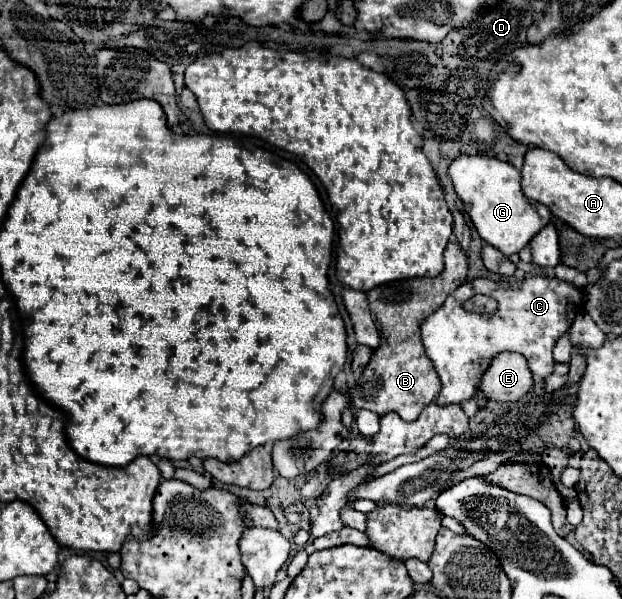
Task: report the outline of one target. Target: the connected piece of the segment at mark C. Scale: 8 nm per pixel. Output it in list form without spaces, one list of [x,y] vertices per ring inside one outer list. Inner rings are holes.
[[[531,276],[521,282],[493,282],[487,278],[475,278],[461,284],[453,292],[453,298],[449,294],[443,306],[421,324],[425,354],[429,356],[441,378],[441,392],[439,400],[435,402],[439,406],[449,406],[473,398],[491,358],[503,350],[523,354],[529,362],[531,372],[537,372],[535,378],[547,378],[553,372],[555,364],[551,350],[557,338],[563,336],[575,320],[579,302],[583,302],[581,290],[557,278],[547,280],[543,276]],[[473,294],[489,294],[497,298],[497,312],[467,312],[461,304]]]

